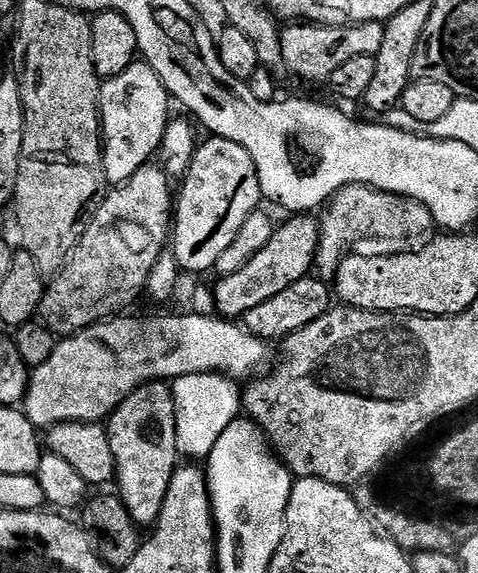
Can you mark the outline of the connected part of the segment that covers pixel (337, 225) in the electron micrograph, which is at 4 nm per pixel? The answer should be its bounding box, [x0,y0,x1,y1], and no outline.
[315,186,435,279]

